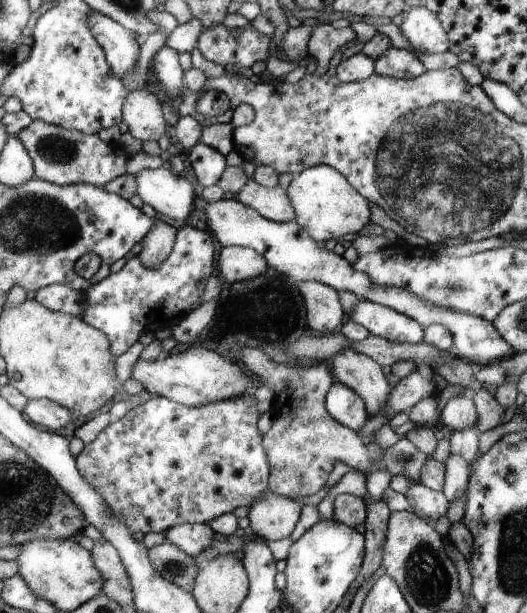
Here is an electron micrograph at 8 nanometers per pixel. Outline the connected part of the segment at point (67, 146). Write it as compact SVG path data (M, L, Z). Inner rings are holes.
M33 120L17 136L32 158L35 177L44 181L58 185L89 183L104 187L126 173L126 151L118 143L100 140L98 134L85 134Z

